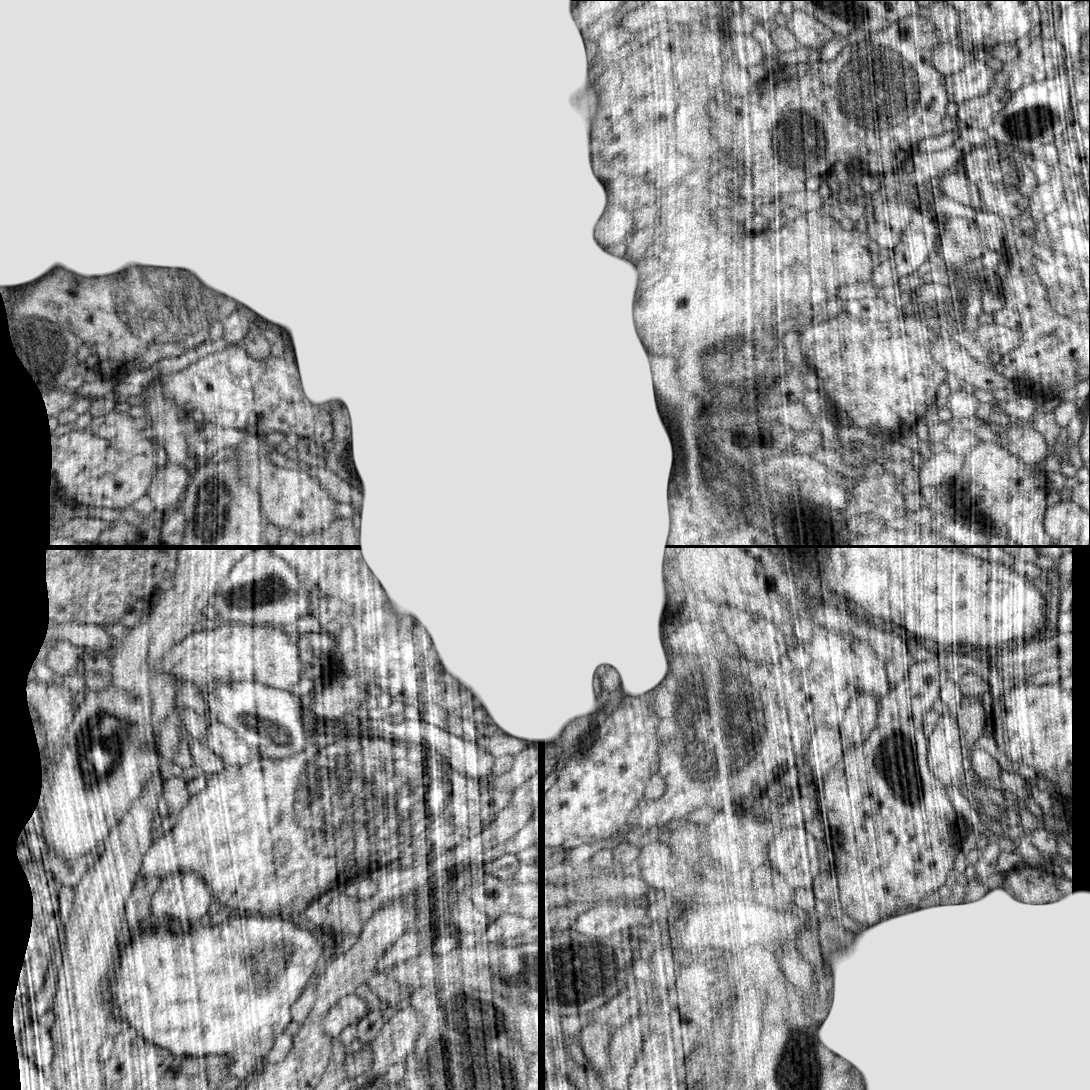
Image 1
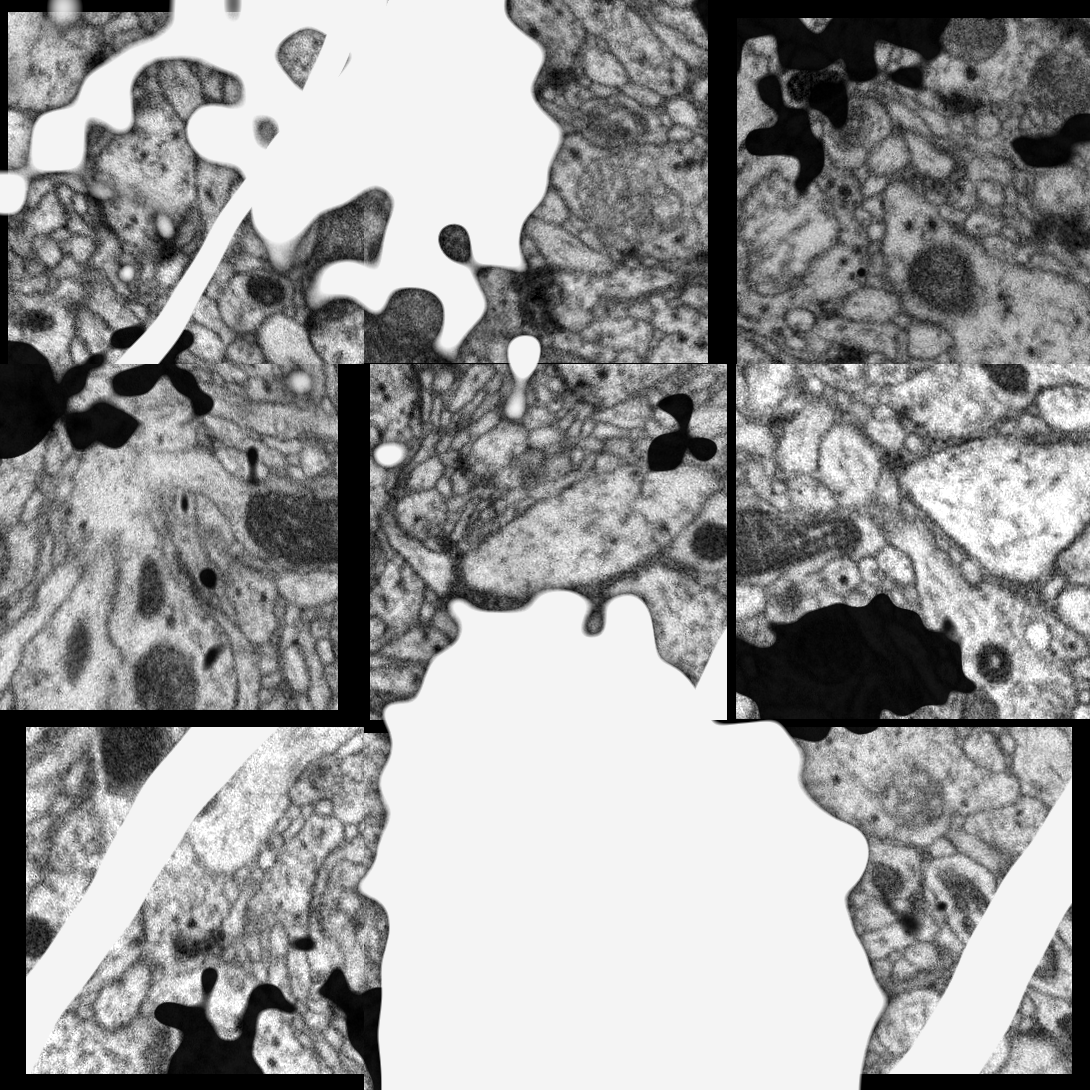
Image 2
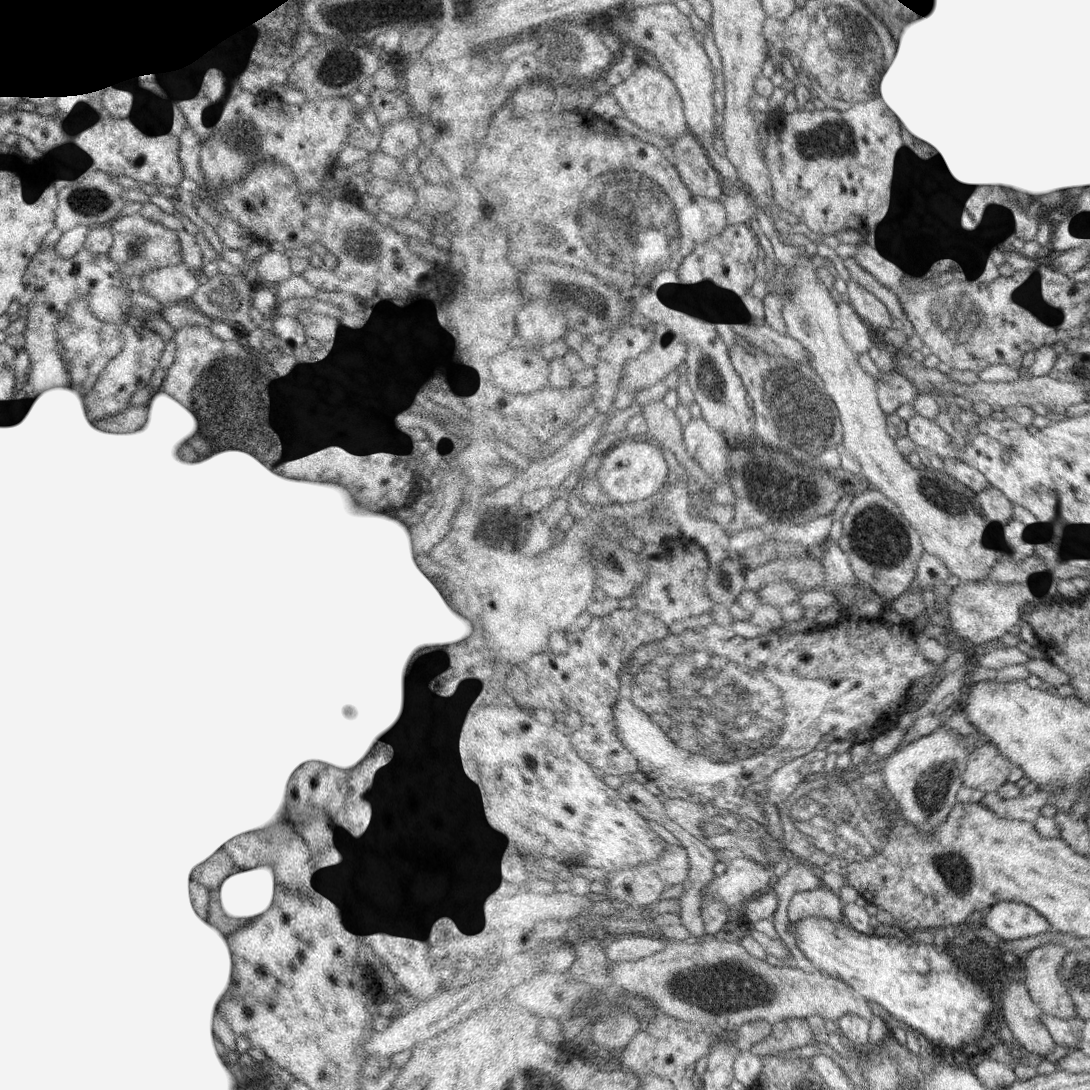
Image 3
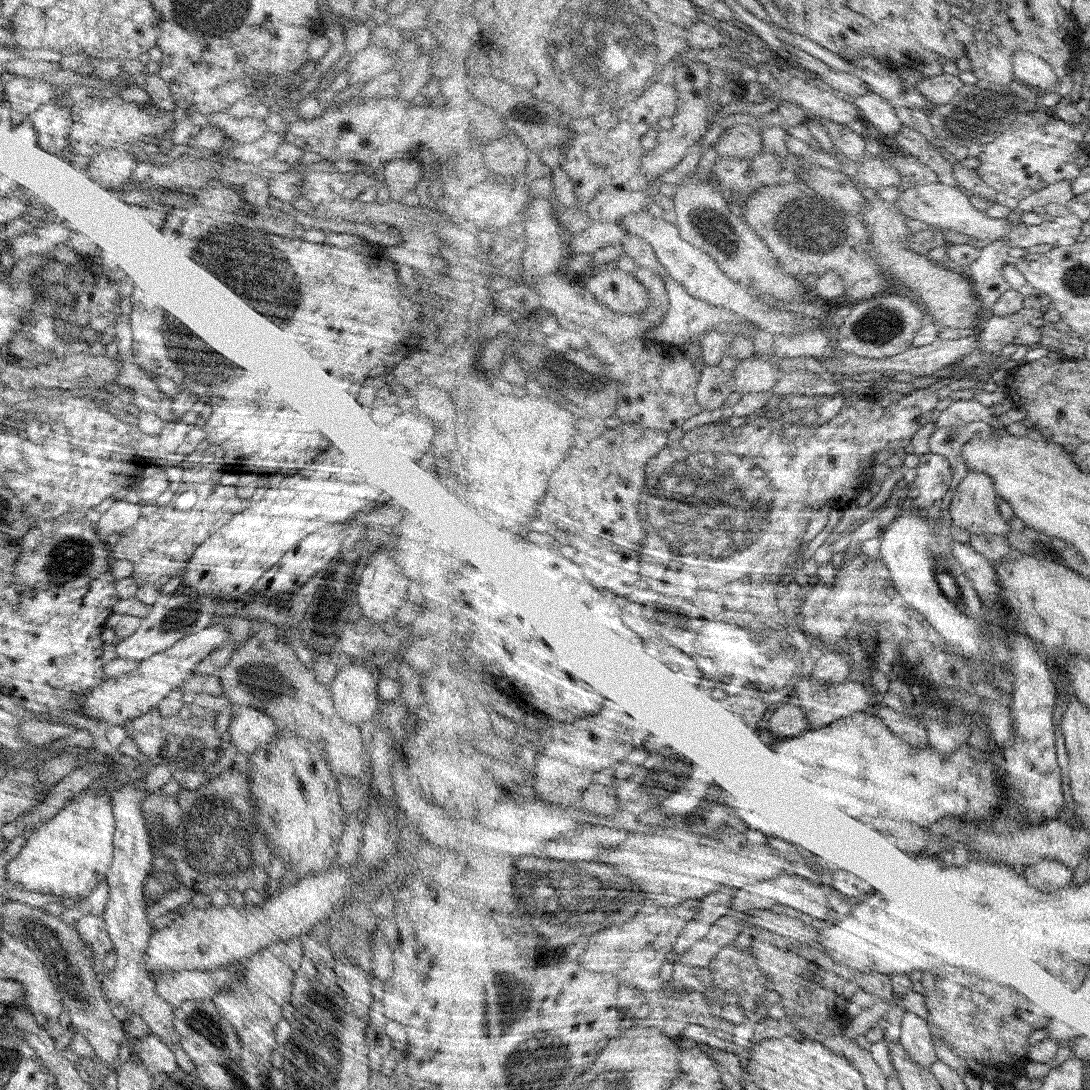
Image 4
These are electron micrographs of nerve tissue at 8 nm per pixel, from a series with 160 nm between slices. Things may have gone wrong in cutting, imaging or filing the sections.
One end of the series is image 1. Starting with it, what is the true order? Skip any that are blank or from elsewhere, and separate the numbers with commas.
1, 2, 3, 4

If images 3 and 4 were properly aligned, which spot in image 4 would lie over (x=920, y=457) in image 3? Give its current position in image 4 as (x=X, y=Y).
(x=956, y=258)

